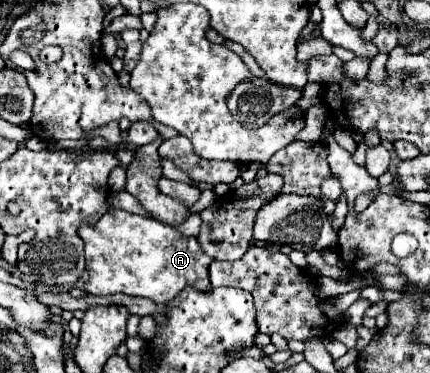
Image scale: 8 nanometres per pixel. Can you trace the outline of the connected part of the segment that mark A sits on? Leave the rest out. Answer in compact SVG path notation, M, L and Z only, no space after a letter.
M110 207L96 225L82 225L78 235L84 241L84 255L86 255L86 269L78 279L76 287L90 293L90 295L114 295L126 293L134 297L146 297L154 303L168 303L174 299L186 285L198 291L210 291L210 277L208 267L212 259L202 251L200 243L194 237L184 237L178 229L164 225L156 219L142 217L136 213L128 213L124 209Z

